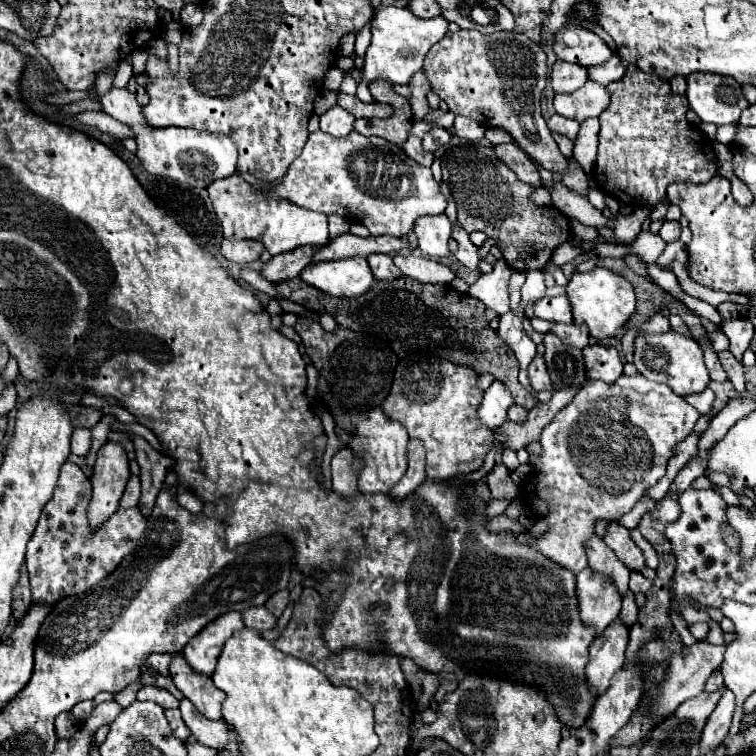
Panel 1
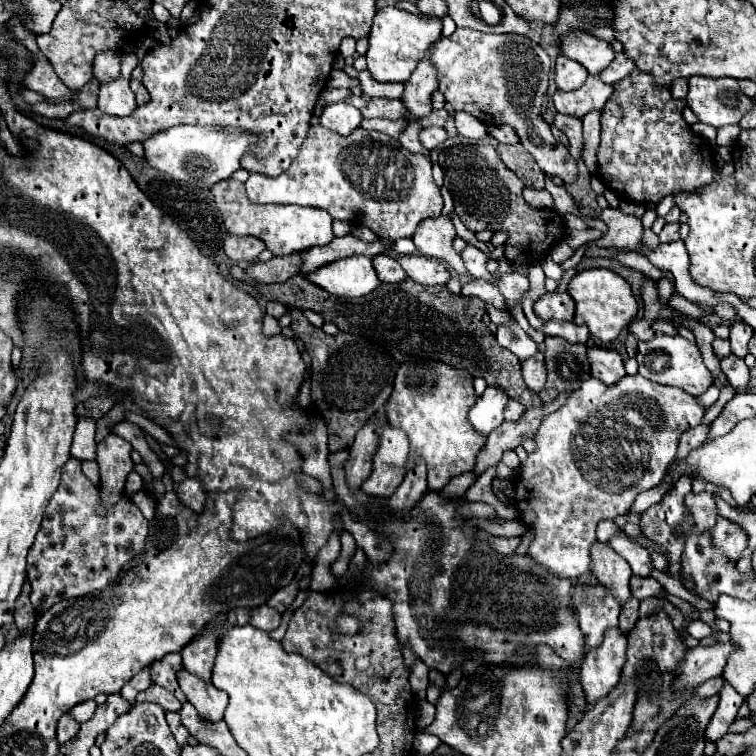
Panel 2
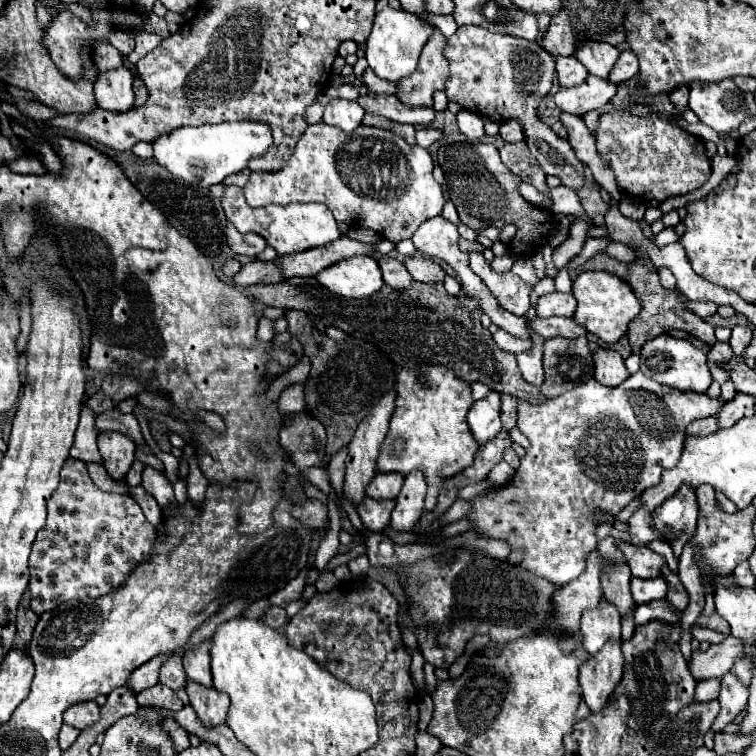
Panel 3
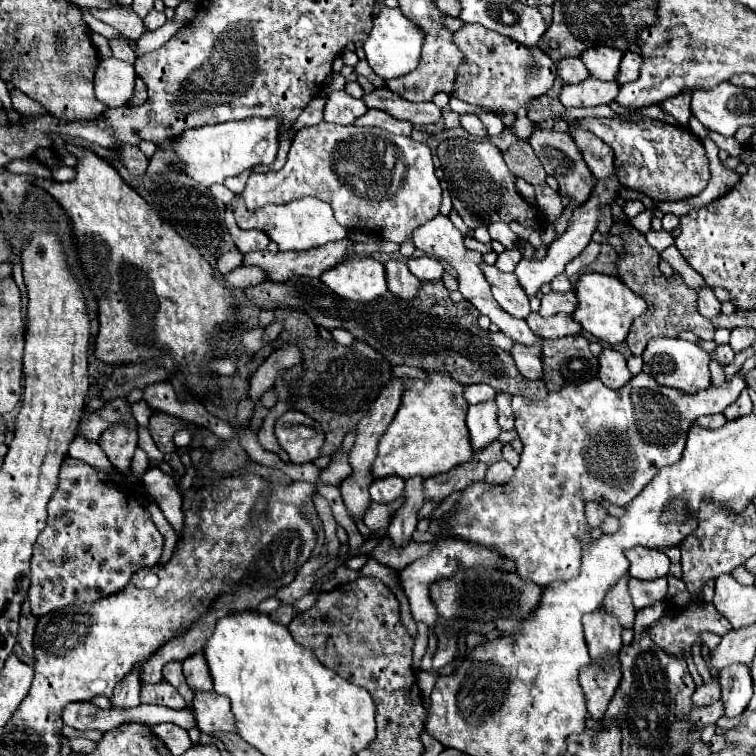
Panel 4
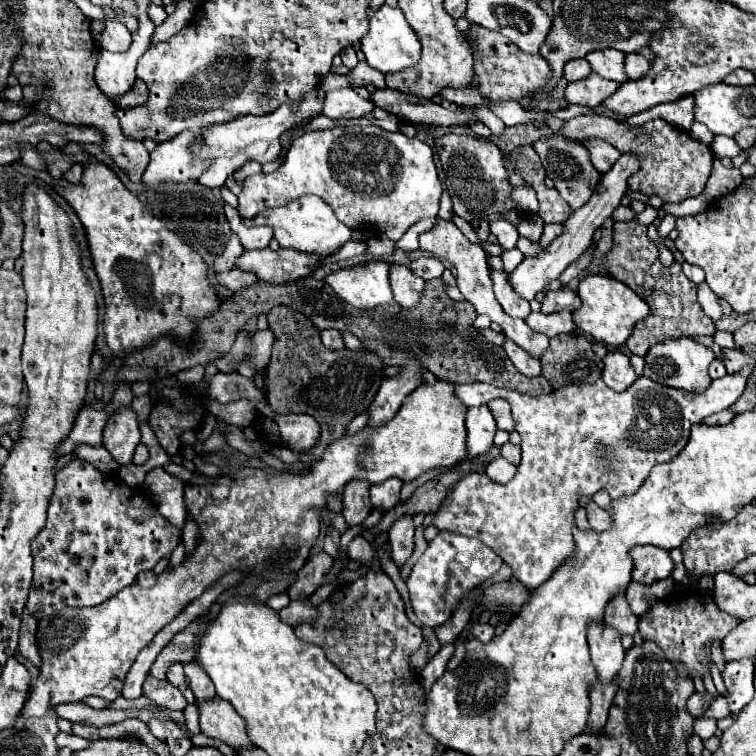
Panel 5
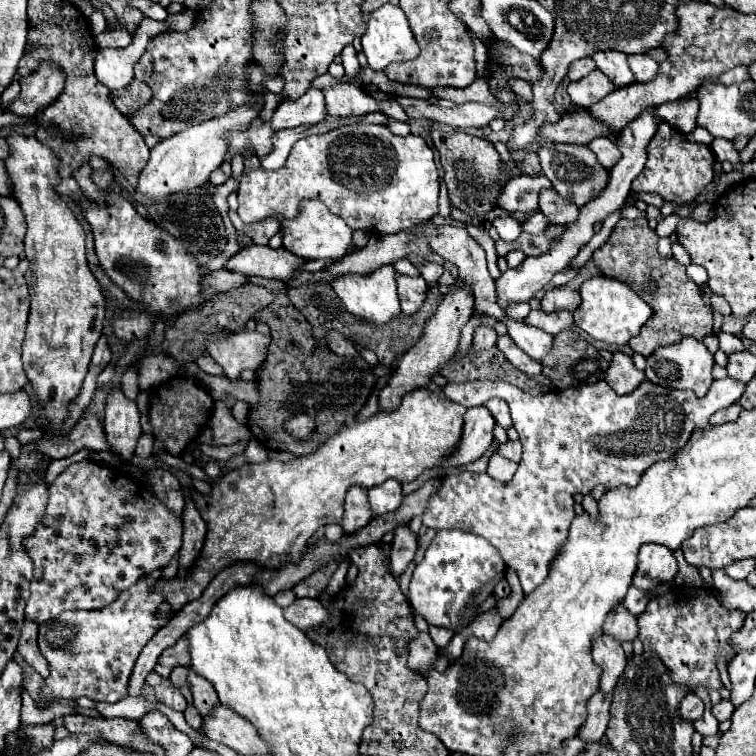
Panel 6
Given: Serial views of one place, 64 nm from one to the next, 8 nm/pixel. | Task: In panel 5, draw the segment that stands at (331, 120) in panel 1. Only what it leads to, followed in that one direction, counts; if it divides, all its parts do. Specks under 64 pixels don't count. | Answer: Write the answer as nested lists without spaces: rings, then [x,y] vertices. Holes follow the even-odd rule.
[[[340,88],[326,94],[322,114],[332,120],[342,120],[350,112],[352,112],[352,118],[362,118],[364,114],[372,112],[375,107],[370,100],[360,98],[352,88]]]

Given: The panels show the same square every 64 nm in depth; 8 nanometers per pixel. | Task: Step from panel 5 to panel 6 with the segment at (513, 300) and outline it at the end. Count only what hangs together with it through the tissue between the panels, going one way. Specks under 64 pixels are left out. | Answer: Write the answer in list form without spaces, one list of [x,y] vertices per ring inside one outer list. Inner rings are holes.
[[[514,302],[514,304],[508,304],[506,306],[506,314],[512,318],[512,320],[524,320],[530,312],[530,304],[528,302]]]

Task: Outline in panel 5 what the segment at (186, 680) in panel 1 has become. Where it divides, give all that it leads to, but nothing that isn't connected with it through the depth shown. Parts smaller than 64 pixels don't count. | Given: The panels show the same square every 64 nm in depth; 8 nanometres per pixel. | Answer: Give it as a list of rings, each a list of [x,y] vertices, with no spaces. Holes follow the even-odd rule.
[[[214,696],[212,700],[204,700],[202,704],[198,704],[198,710],[202,734],[224,740],[232,748],[242,748],[250,744],[244,720],[236,714],[230,702]]]

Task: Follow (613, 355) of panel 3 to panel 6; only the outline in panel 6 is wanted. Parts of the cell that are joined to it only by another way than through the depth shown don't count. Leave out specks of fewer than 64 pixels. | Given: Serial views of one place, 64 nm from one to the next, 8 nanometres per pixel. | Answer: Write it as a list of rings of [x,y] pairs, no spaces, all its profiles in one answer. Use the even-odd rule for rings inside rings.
[[[614,352],[612,362],[606,370],[606,382],[612,386],[612,390],[616,394],[628,394],[632,392],[646,376],[642,372],[638,372],[632,364],[632,358],[622,354],[622,352]]]

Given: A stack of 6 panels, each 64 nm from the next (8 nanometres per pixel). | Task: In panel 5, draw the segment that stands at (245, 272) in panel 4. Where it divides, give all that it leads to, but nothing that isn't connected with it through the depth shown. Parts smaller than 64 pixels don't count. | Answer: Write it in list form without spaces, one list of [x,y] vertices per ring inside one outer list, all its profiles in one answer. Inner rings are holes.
[[[234,268],[234,270],[218,274],[216,280],[218,280],[218,284],[222,284],[222,286],[226,286],[226,288],[230,288],[230,290],[236,292],[236,290],[242,290],[242,288],[254,284],[258,278],[252,272],[244,272],[240,268]]]

